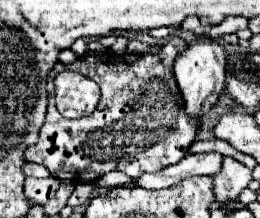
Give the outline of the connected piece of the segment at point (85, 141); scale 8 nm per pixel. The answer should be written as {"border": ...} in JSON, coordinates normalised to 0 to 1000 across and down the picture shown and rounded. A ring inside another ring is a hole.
{"border":[[[654,170],[608,252],[338,243],[277,298],[223,289],[215,326],[300,326],[377,381],[377,491],[338,537],[262,555],[223,528],[208,427],[192,427],[177,564],[146,647],[100,683],[92,729],[169,757],[200,812],[269,839],[369,830],[423,784],[469,784],[523,830],[546,794],[600,794],[685,748],[762,610],[762,573],[738,573],[708,518],[692,417],[662,362],[662,289],[708,216],[692,170]]]}

